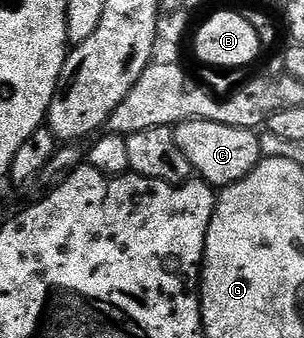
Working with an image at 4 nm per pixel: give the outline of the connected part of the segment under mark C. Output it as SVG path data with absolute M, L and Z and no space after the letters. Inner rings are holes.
M182 120L175 128L177 140L193 163L193 171L214 189L237 184L261 163L260 135L251 128L236 128L210 120Z

